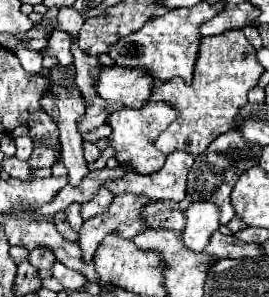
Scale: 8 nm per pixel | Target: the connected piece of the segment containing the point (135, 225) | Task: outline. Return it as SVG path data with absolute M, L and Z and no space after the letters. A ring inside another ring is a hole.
M120 195L120 197L114 197L106 213L84 221L82 231L78 233L78 245L82 251L82 259L90 261L94 257L94 251L102 243L102 239L110 233L116 233L122 239L130 239L142 233L146 229L146 223L140 217L140 207L146 203L148 199L144 197Z

